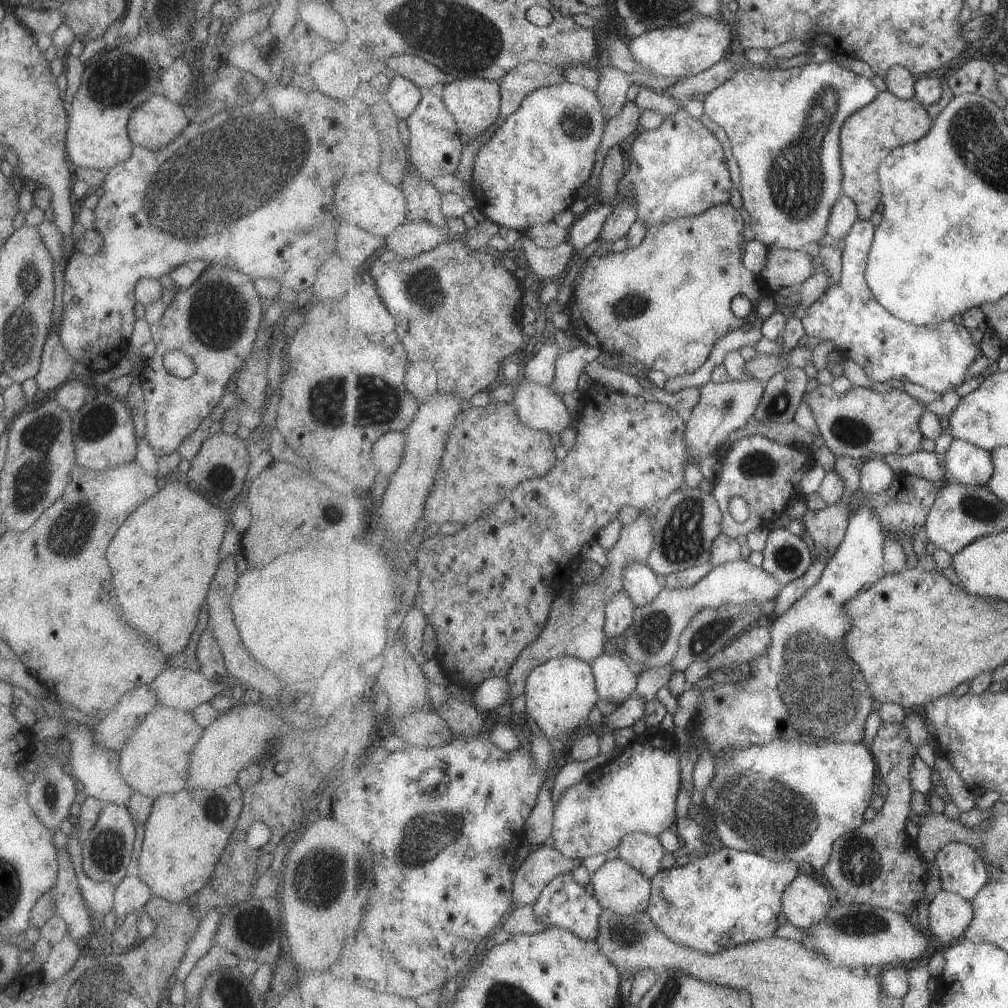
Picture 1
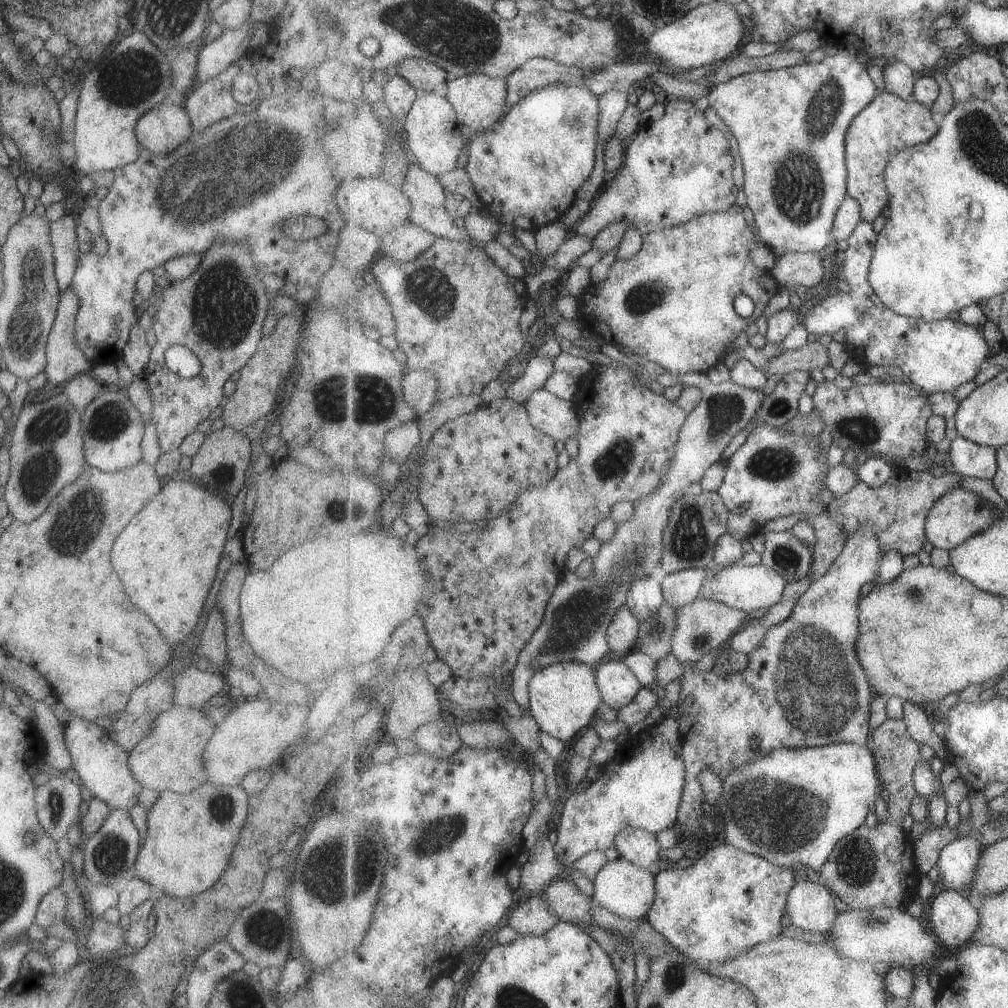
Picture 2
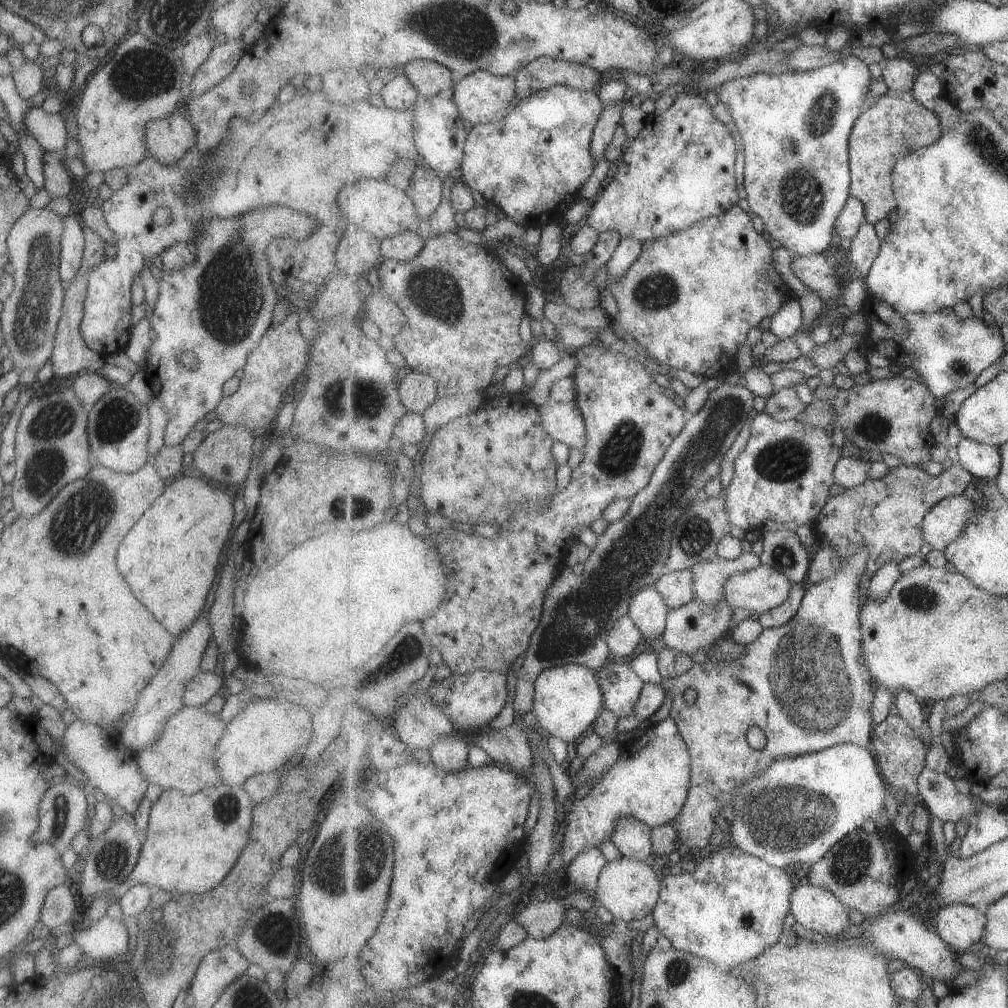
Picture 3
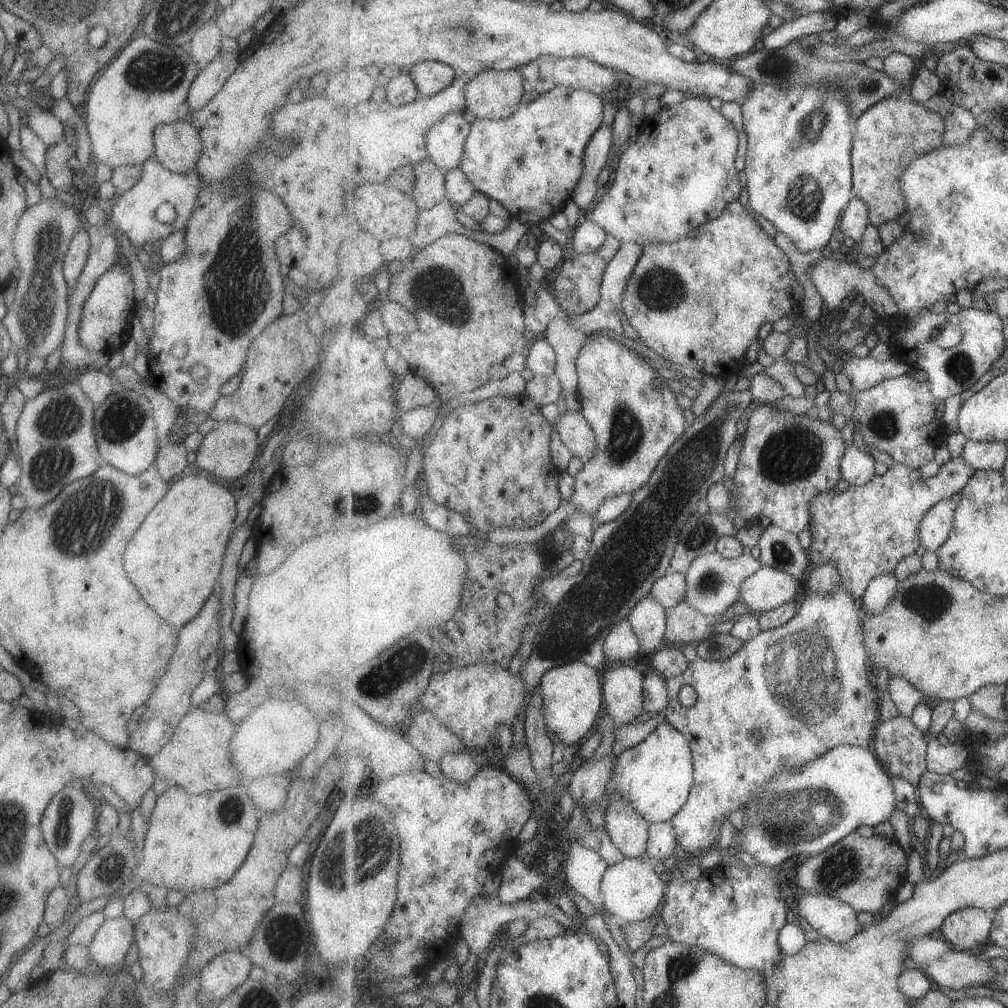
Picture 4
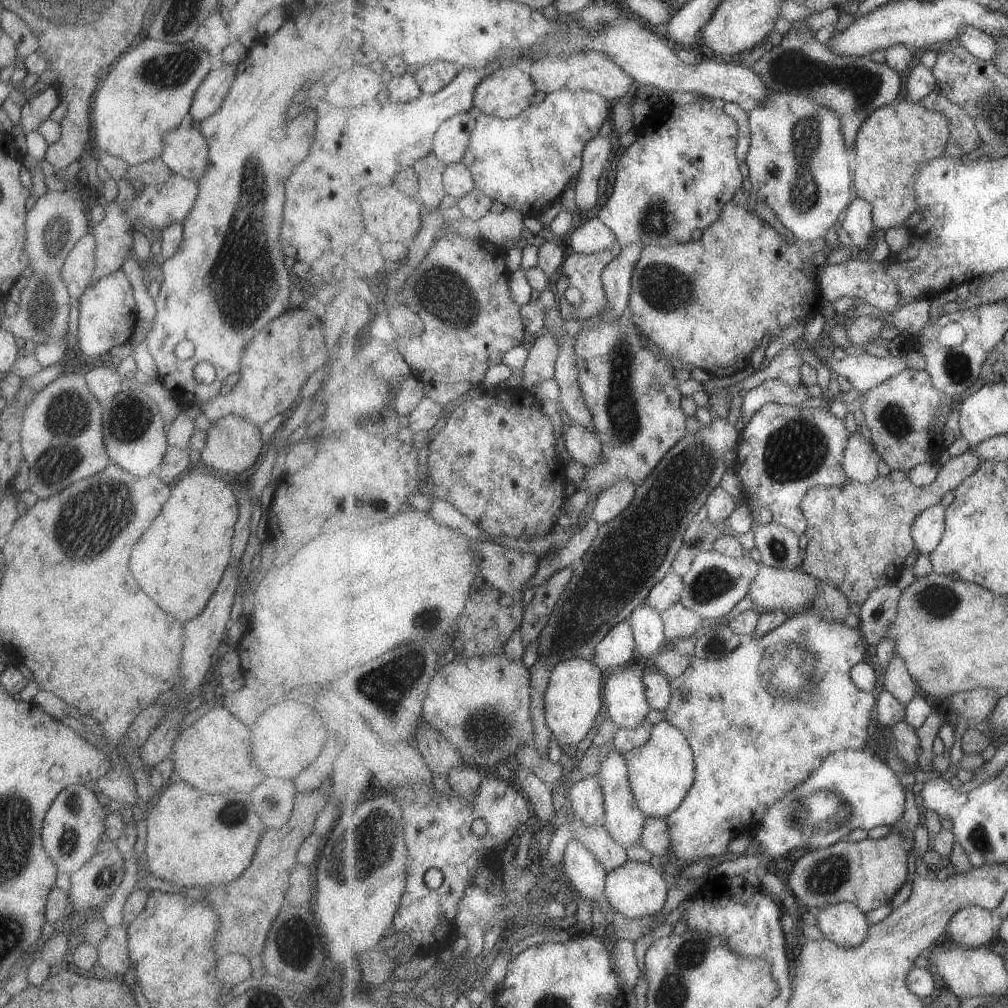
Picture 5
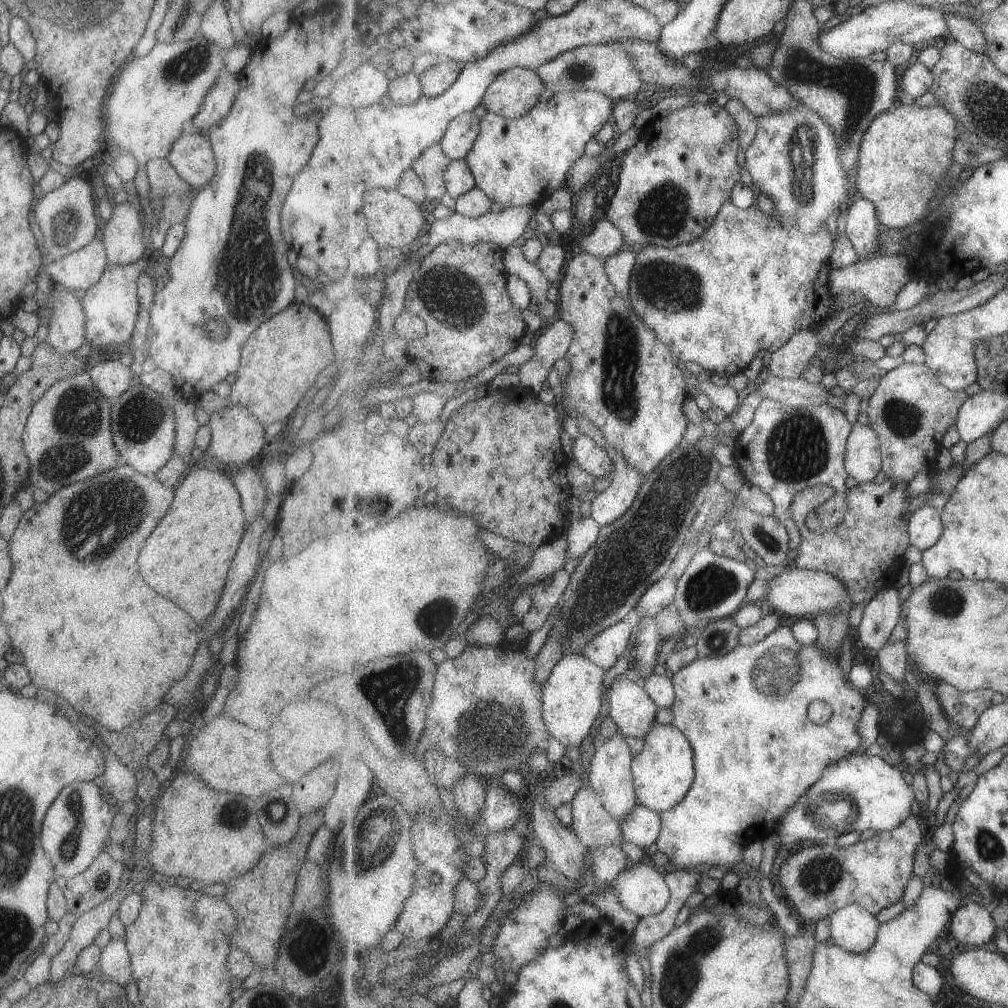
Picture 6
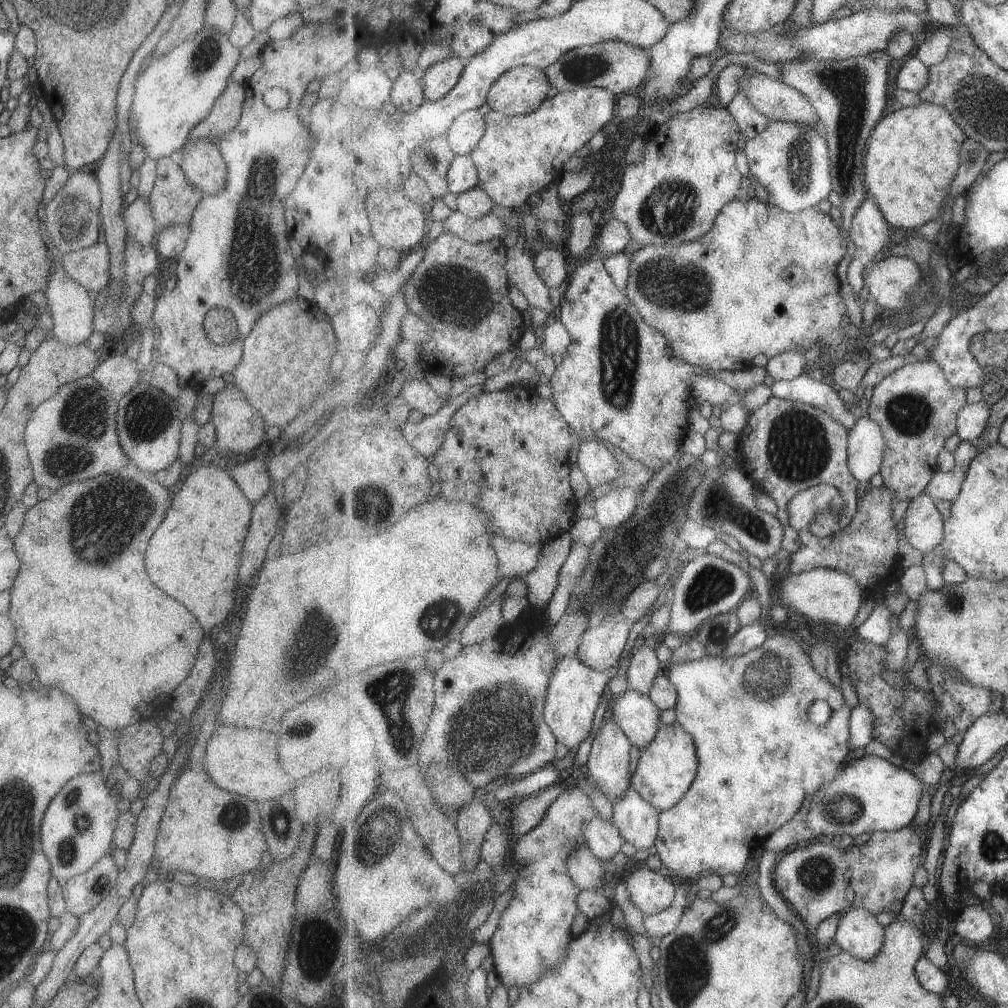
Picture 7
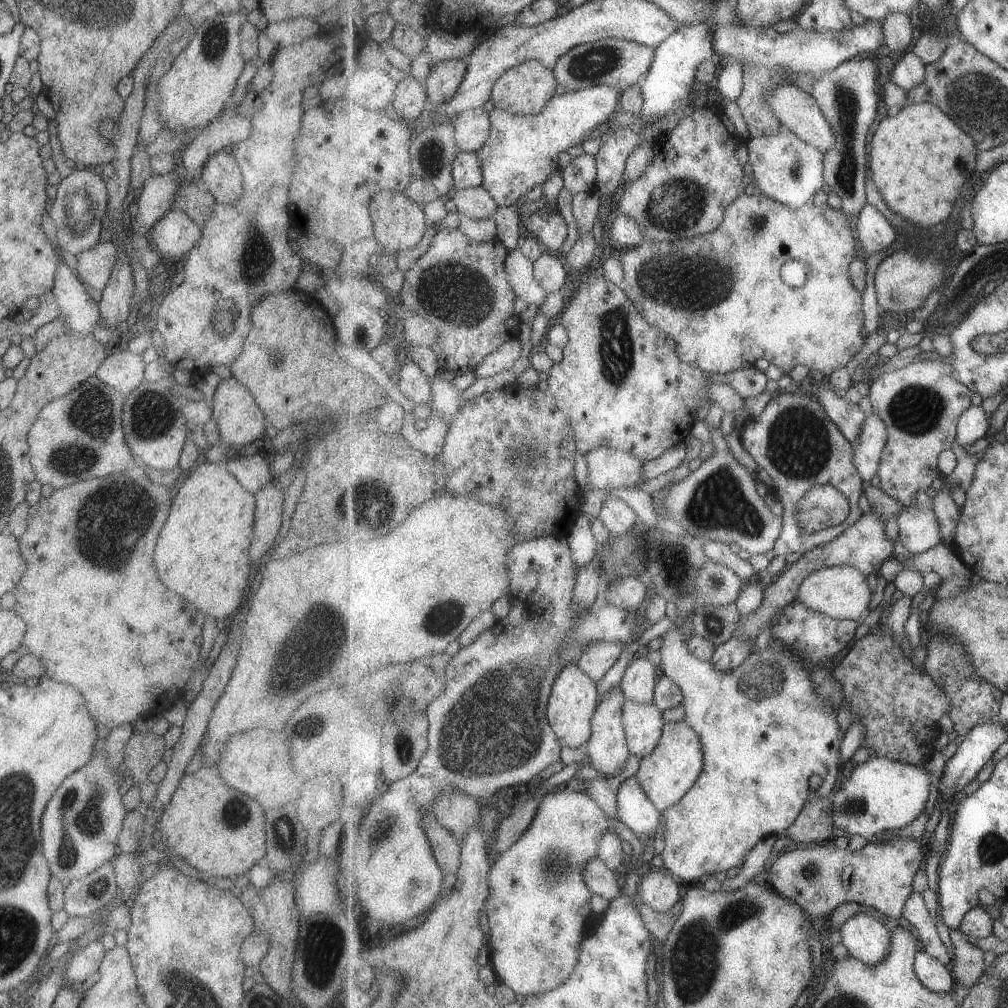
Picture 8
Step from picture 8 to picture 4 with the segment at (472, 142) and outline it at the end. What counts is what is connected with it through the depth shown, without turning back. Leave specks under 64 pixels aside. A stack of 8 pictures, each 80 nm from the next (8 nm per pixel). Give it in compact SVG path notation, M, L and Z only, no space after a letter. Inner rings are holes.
M463 111L449 112L443 120L439 120L427 134L425 134L425 144L429 159L435 162L437 168L446 172L460 168L461 161L464 158L464 146L468 141L469 134L472 132L472 118Z

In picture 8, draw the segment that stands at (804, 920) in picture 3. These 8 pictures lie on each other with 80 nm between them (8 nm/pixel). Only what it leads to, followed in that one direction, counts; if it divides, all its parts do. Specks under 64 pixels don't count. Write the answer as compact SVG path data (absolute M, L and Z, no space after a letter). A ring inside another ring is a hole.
M856 913L838 926L842 943L851 956L865 964L879 967L892 954L894 932L891 932L881 920L869 914Z

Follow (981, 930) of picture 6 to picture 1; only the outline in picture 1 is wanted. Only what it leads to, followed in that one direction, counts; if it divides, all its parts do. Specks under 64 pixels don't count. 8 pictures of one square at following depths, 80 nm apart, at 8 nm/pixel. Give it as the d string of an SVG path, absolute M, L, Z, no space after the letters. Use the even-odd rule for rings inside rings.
M942 889L929 903L929 931L943 944L961 941L975 918L971 901Z

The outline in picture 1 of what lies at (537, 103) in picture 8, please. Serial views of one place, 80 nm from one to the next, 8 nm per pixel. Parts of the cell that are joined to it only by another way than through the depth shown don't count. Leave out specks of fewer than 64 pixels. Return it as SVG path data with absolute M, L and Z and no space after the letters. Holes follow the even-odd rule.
M477 77L451 80L445 86L445 105L453 114L460 134L466 140L477 138L488 131L500 116L502 108L500 82Z

